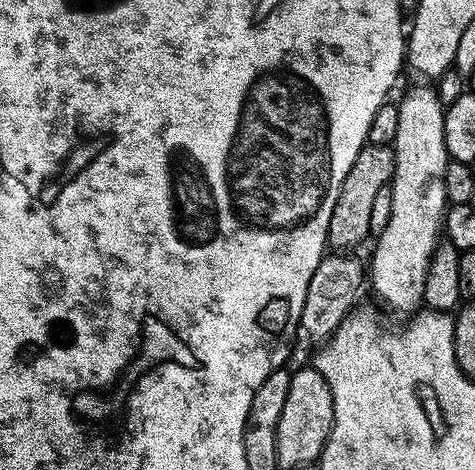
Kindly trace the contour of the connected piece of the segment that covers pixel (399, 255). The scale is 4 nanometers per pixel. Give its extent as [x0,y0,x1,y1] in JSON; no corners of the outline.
[369,85,449,315]

